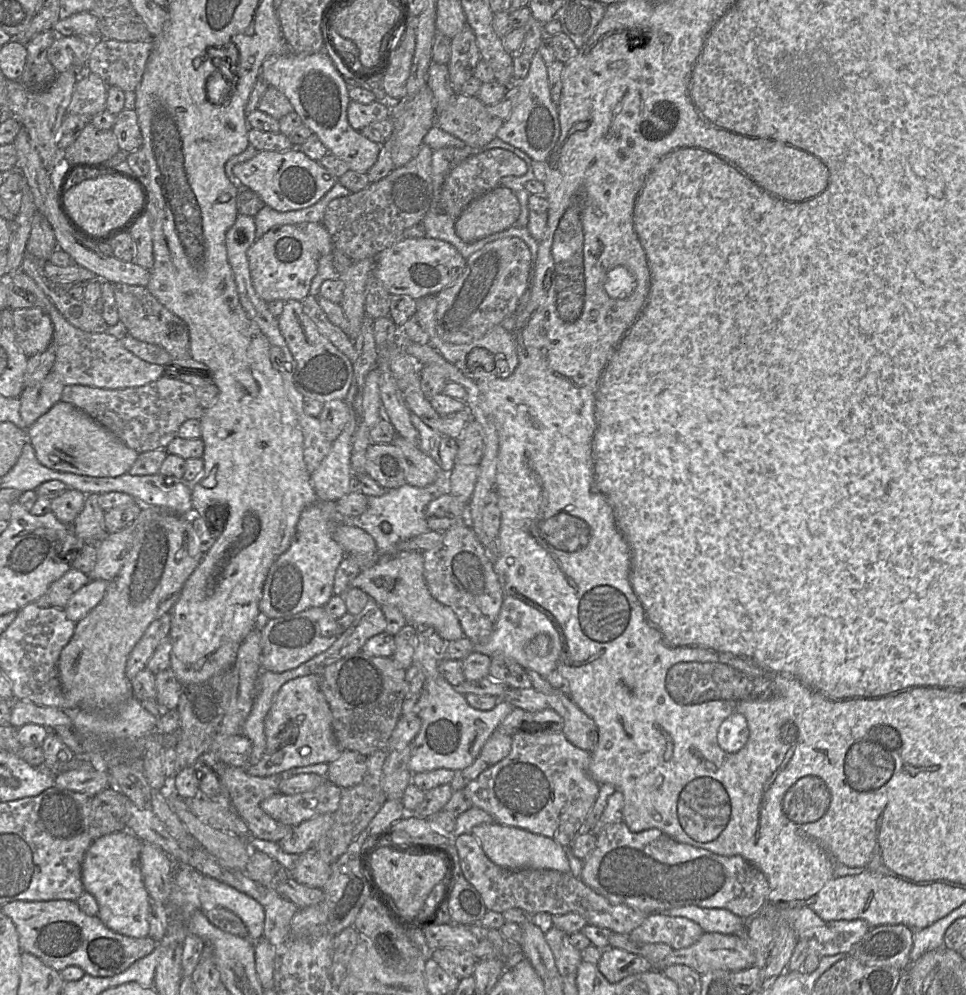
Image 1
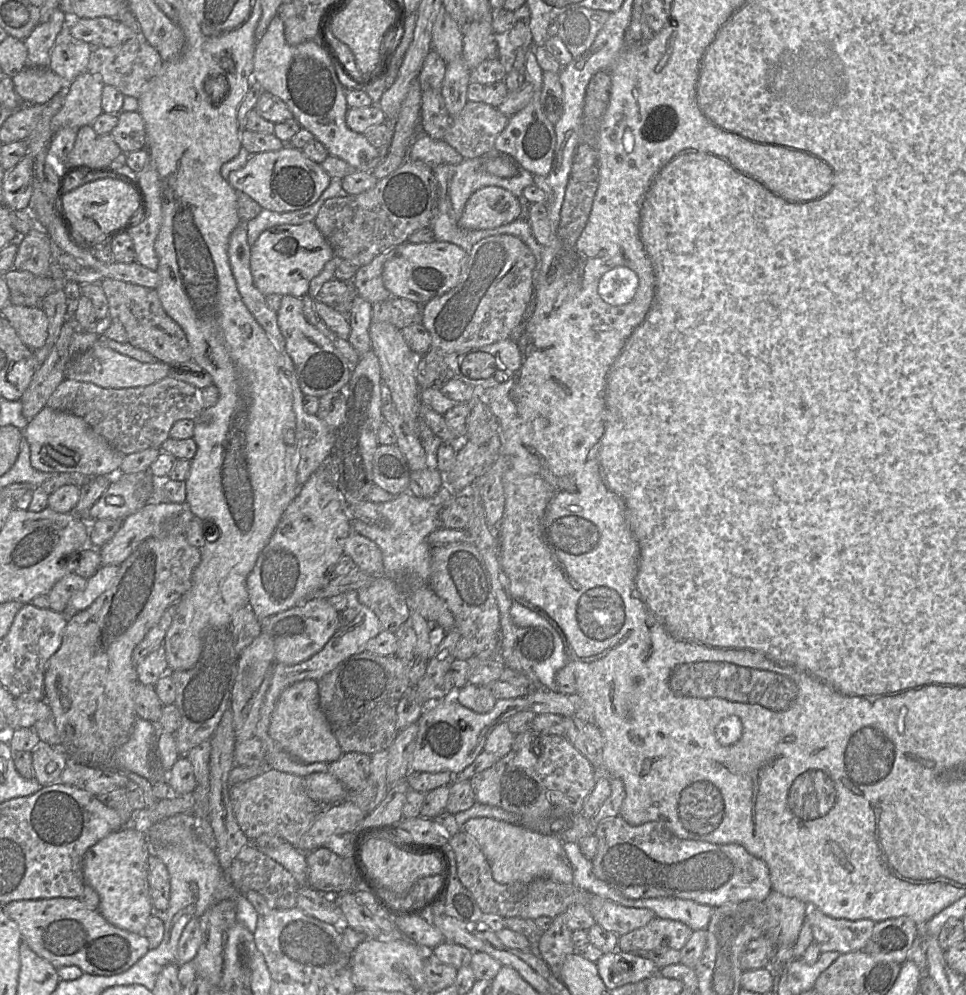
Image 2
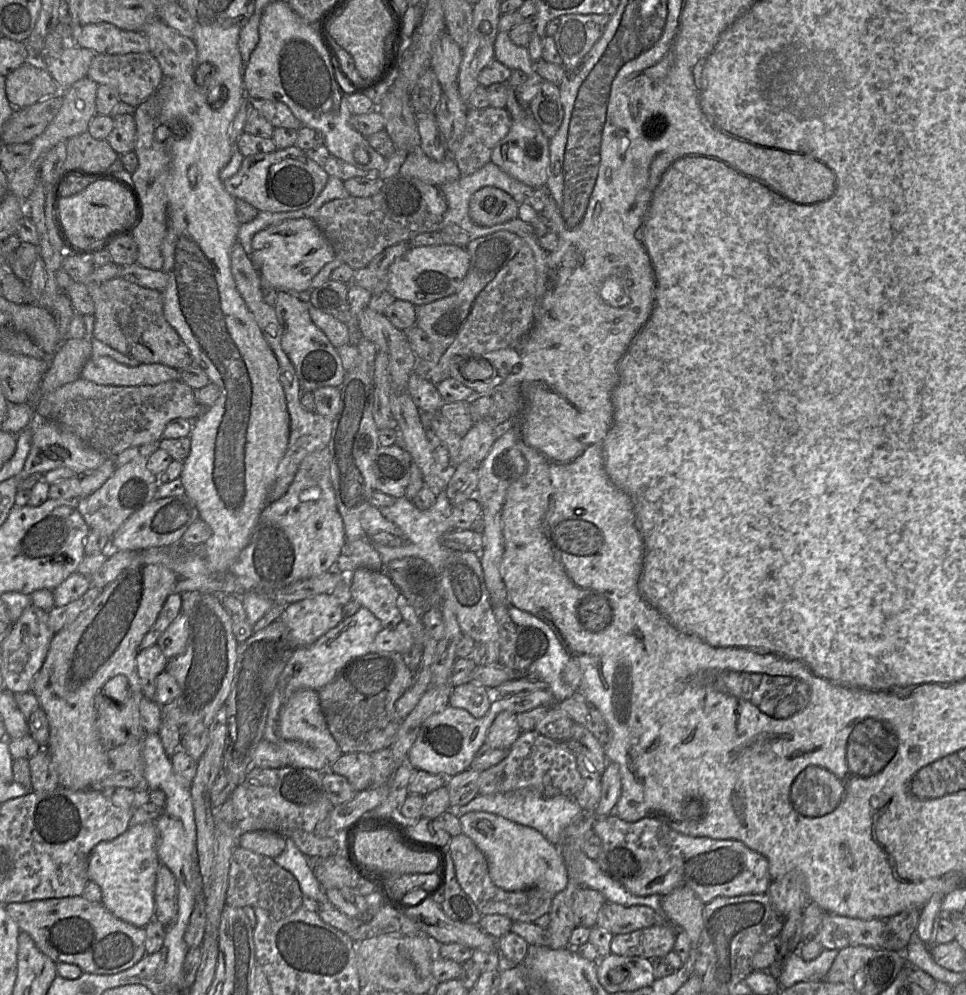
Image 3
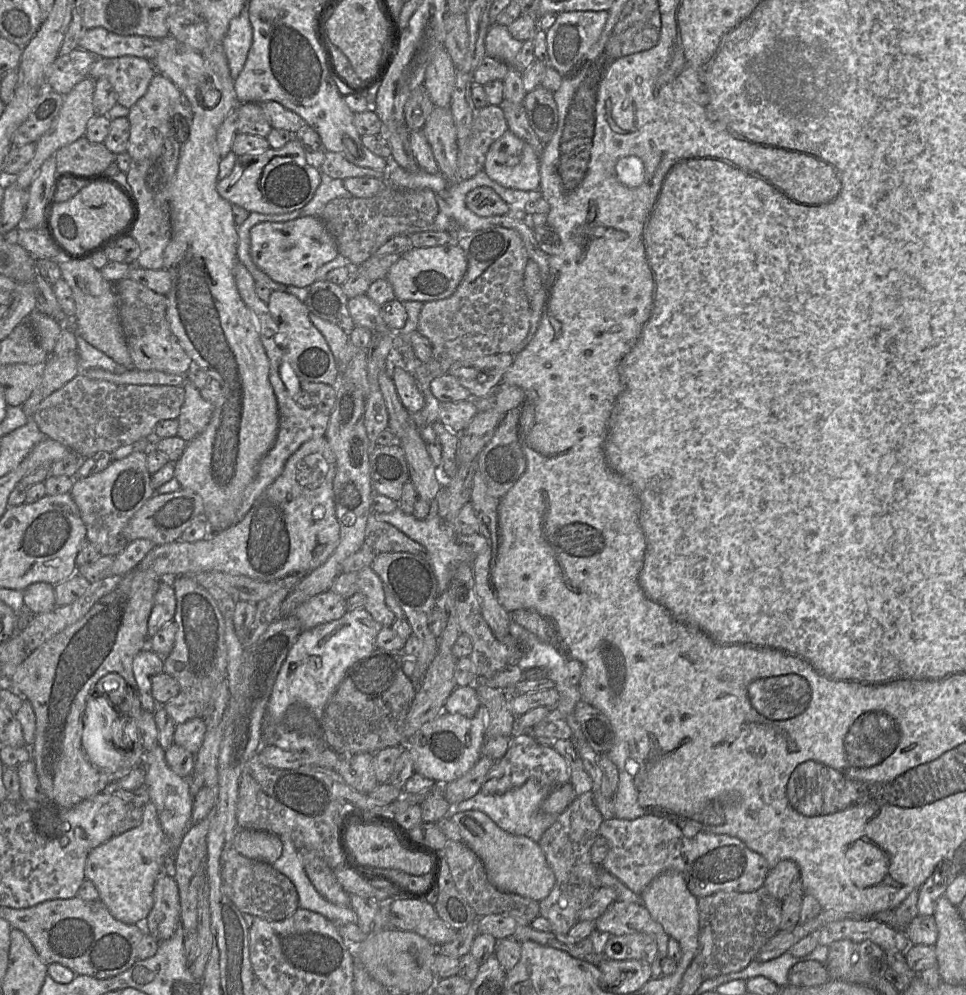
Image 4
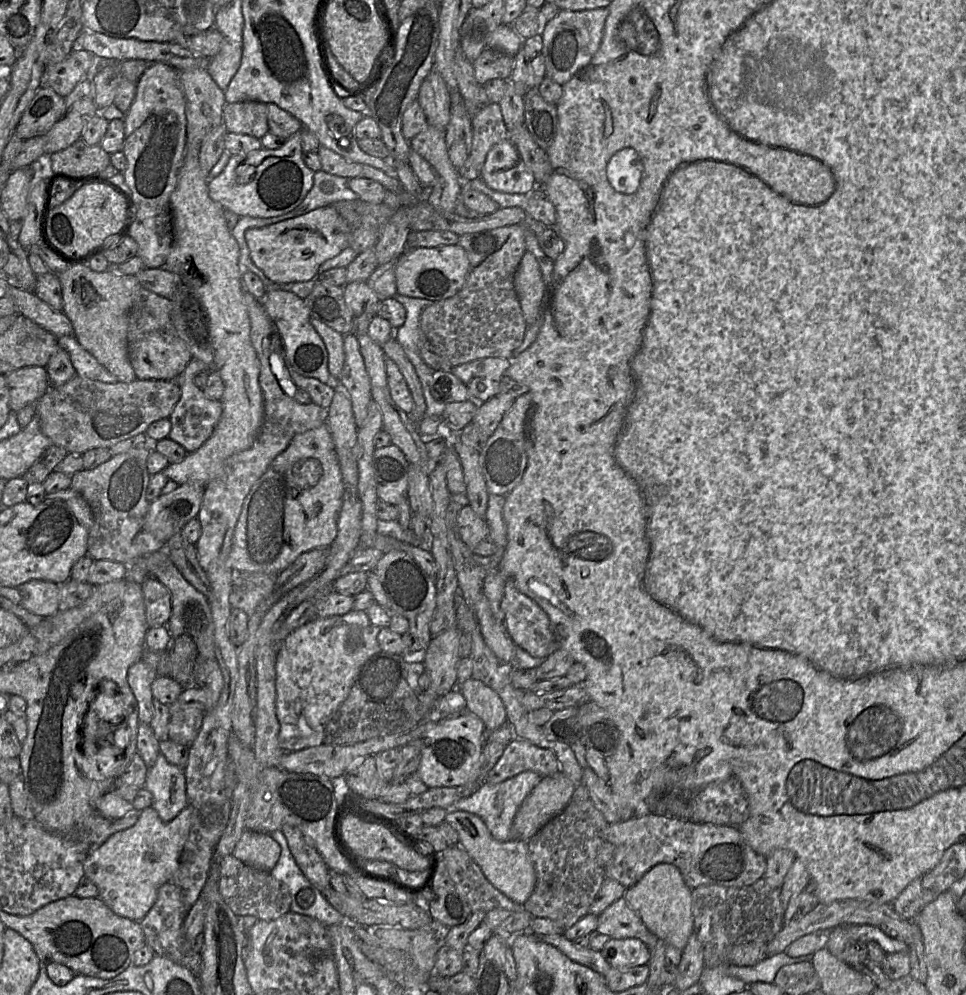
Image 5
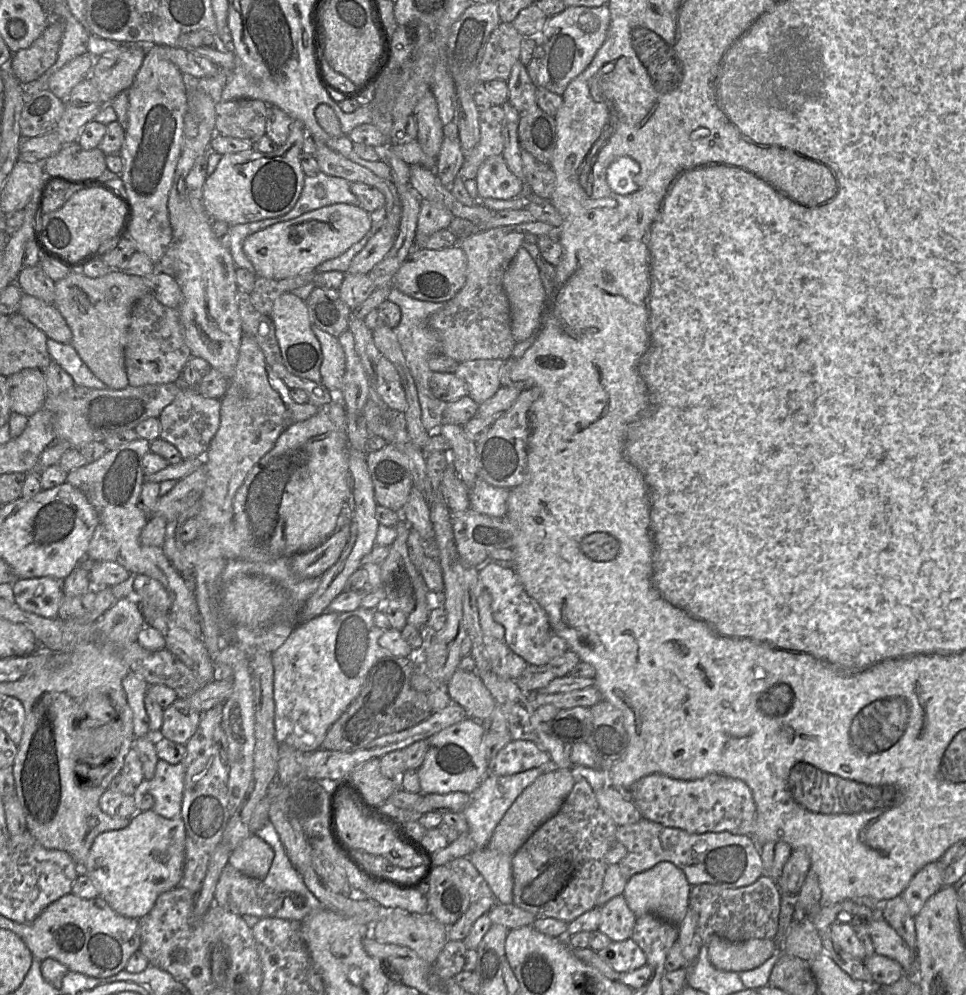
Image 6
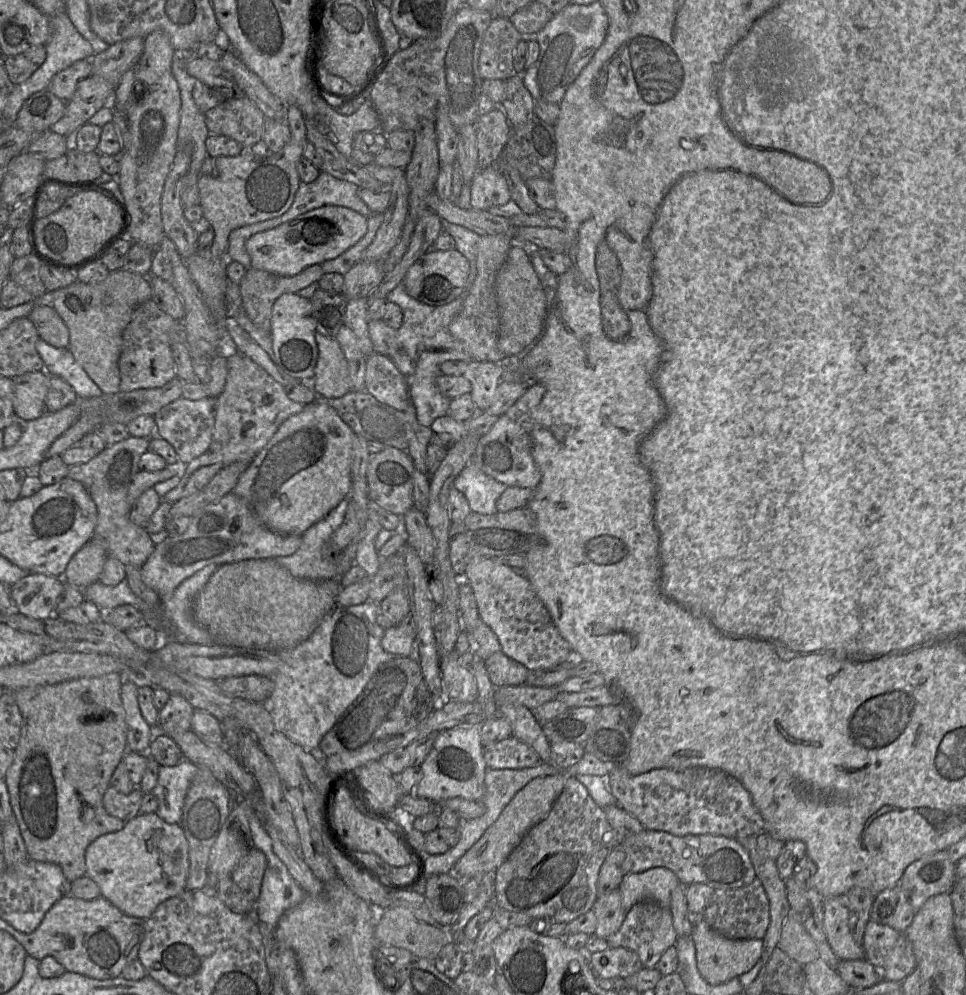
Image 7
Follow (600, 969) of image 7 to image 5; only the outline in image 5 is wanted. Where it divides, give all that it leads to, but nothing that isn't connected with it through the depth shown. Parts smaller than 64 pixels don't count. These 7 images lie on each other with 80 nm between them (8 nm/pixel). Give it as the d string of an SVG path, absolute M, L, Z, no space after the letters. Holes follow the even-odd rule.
M610 938L600 952L603 958L614 968L647 965L651 955L648 946L637 938Z

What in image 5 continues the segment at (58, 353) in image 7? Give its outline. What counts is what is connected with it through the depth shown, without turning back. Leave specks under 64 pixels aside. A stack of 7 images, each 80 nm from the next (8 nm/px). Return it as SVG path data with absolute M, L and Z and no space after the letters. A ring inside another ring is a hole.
M73 334L57 338L57 343L60 348L68 352L77 375L105 383L118 381L113 374L79 344Z

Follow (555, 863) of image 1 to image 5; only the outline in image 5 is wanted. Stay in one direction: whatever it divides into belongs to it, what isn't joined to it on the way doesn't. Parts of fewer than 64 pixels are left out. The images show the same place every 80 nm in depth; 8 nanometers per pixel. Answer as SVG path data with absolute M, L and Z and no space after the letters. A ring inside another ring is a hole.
M446 809L444 821L451 824L459 836L459 845L479 865L488 881L500 892L518 904L524 904L536 884L536 874L529 855L527 841L495 839L483 820L472 813Z

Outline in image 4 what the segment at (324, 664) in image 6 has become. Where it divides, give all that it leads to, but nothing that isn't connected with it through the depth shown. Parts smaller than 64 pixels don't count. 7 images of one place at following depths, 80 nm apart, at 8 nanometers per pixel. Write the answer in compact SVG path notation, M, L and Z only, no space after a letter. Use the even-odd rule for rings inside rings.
M360 607L347 611L337 620L303 630L289 650L275 680L265 714L263 745L297 752L321 751L326 746L323 733L319 737L288 729L284 724L285 713L290 706L302 704L320 721L346 672L377 649L376 637L382 627L364 607Z

